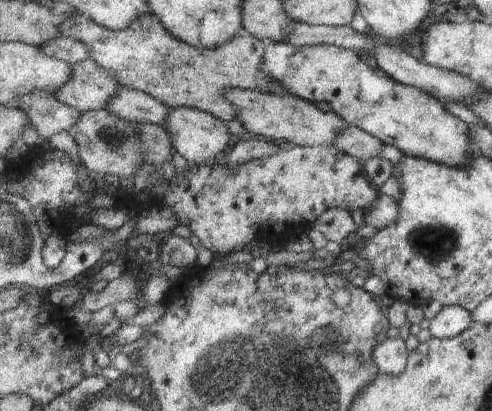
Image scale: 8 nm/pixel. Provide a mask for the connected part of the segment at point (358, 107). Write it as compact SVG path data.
M269 41L261 70L300 99L312 103L326 101L345 124L368 132L382 144L396 147L403 156L460 167L475 154L467 140L466 124L449 114L436 98L421 89L395 82L378 68L369 68L358 56L354 50L336 46L296 47Z

